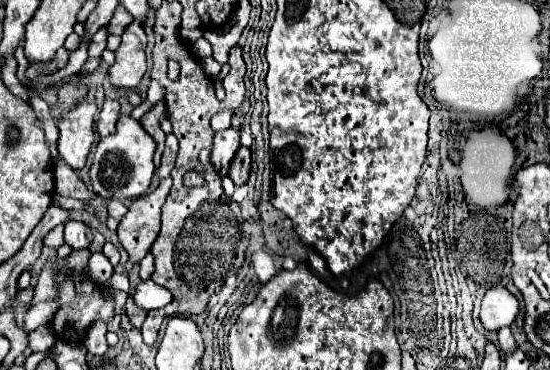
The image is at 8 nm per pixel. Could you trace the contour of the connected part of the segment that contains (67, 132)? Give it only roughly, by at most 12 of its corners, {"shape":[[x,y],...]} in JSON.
{"shape":[[95,105],[59,119],[57,149],[75,171],[95,143]]}

